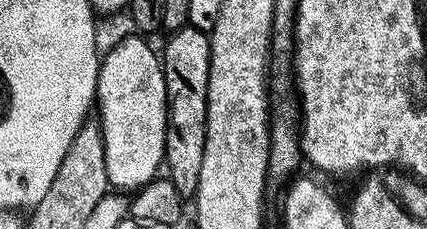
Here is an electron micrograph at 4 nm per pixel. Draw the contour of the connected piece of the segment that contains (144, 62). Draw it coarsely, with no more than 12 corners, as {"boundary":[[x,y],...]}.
{"boundary":[[122,41],[98,73],[111,187],[159,177],[169,122],[161,57]]}

